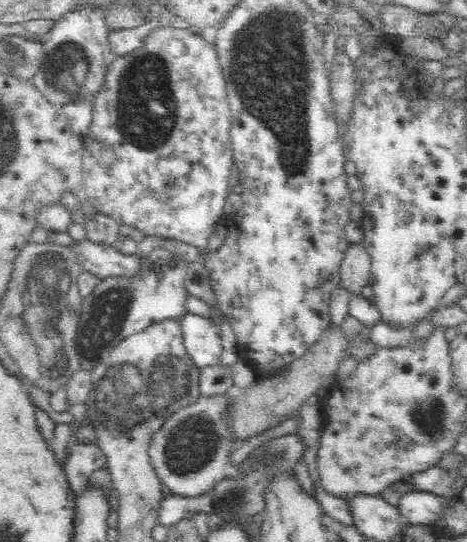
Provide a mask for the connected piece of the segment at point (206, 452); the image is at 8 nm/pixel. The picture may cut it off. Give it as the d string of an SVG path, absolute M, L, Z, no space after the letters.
M230 388L211 396L199 394L190 404L175 409L165 424L152 434L147 457L161 486L172 493L194 497L211 491L229 476L235 442L241 441L236 436L231 412L235 391Z

